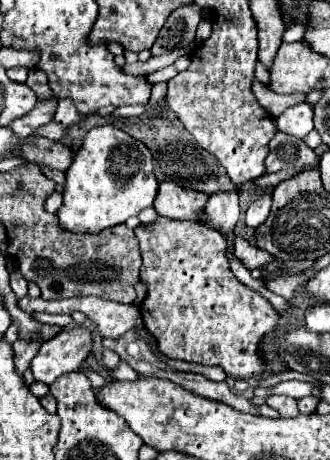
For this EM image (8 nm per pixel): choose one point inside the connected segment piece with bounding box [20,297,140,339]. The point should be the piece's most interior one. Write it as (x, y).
(112, 320)

